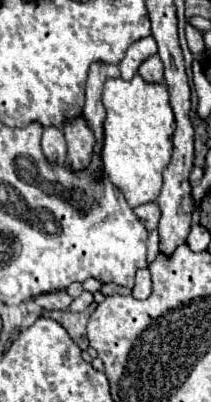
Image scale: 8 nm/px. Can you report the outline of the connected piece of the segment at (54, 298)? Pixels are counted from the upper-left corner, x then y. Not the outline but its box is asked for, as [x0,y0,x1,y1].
[35,291,73,309]

